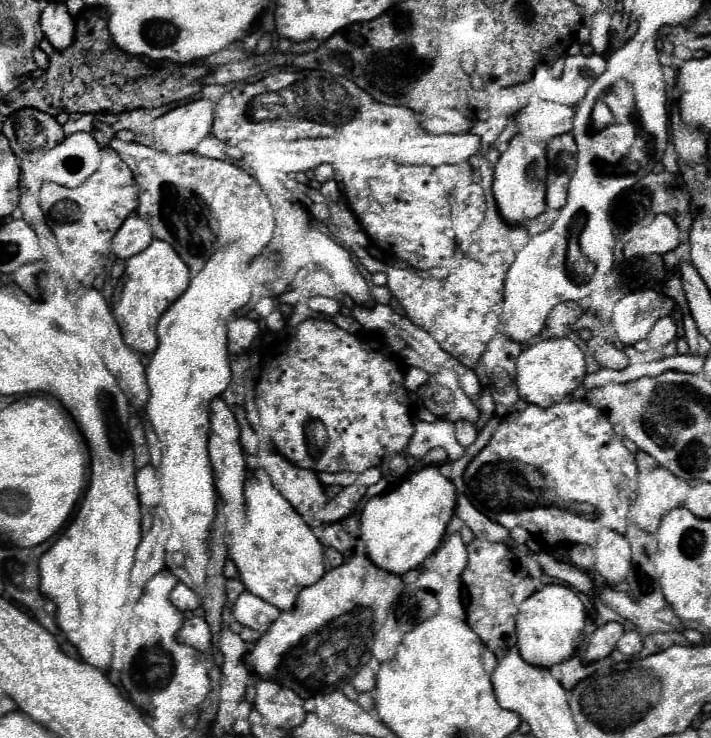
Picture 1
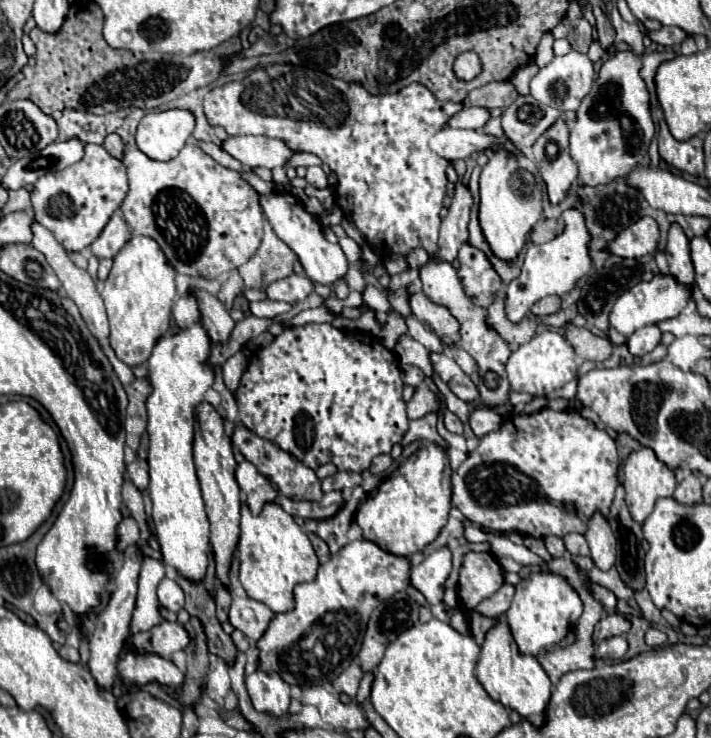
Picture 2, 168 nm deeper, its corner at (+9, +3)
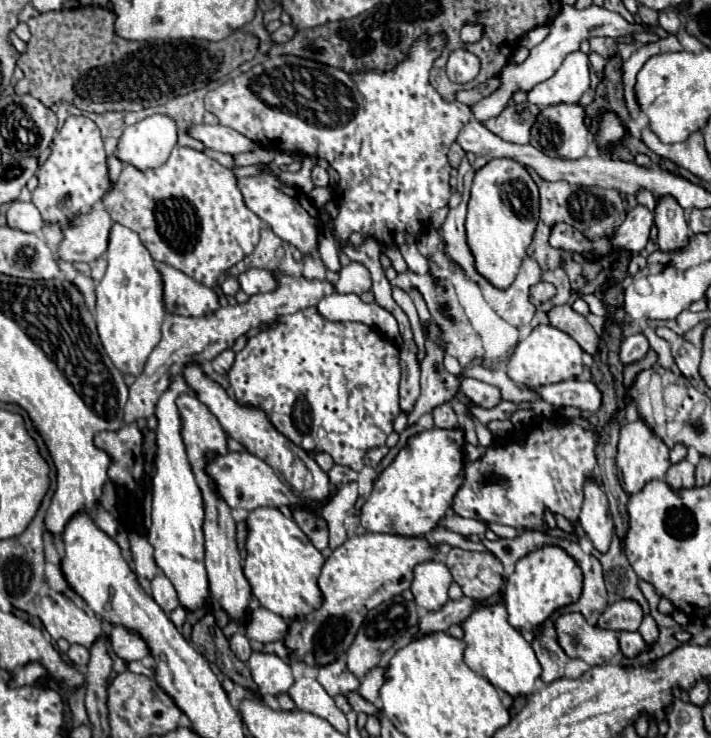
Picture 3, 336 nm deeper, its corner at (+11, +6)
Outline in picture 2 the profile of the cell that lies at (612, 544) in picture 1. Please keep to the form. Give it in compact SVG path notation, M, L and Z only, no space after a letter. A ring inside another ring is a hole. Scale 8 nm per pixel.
M597 511L589 521L587 521L587 533L585 539L591 549L591 557L595 565L601 571L607 571L615 565L615 545L617 539L607 523L607 519Z

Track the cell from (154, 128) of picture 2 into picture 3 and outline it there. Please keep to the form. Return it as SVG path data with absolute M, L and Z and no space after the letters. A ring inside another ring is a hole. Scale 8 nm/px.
M153 114L125 128L117 144L117 158L141 170L157 168L169 158L175 146L177 122L167 114Z

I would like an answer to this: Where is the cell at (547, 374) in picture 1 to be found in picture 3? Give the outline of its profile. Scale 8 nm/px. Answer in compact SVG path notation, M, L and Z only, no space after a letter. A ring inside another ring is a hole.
M537 326L525 340L521 340L515 346L513 354L509 356L505 364L505 370L513 382L529 386L529 388L537 388L545 384L555 384L561 380L577 378L583 370L581 358L583 358L583 350L571 336L567 336L565 332L553 326Z

